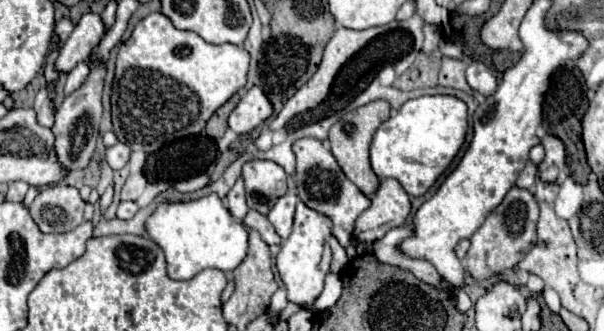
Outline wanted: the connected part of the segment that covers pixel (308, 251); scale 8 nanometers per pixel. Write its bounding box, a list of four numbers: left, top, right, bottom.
[277,202,331,308]

